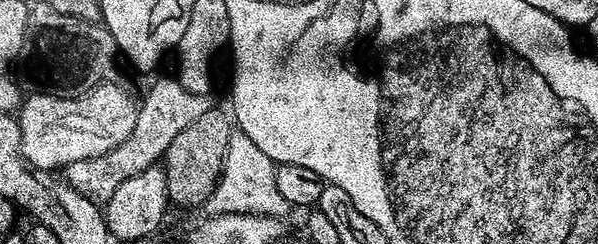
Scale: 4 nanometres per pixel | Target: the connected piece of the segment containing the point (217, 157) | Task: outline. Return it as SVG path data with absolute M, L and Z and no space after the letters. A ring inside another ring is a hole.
M214 109L198 117L187 129L182 129L161 160L161 168L167 182L167 198L179 207L195 207L206 204L207 198L219 183L223 162L229 149L232 120L226 110Z

